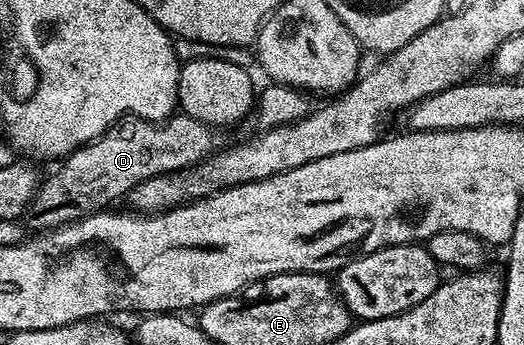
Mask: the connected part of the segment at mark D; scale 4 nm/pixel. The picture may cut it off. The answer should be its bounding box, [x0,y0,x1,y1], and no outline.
[28,112,215,231]

